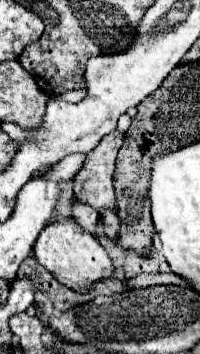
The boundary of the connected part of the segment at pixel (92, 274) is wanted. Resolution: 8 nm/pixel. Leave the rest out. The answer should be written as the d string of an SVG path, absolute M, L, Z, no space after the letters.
M73 216L59 218L53 224L45 226L45 230L39 234L35 246L33 246L33 256L37 262L47 268L61 284L73 288L73 290L87 290L93 282L101 278L109 278L113 274L113 264L103 246L89 234L85 232Z

